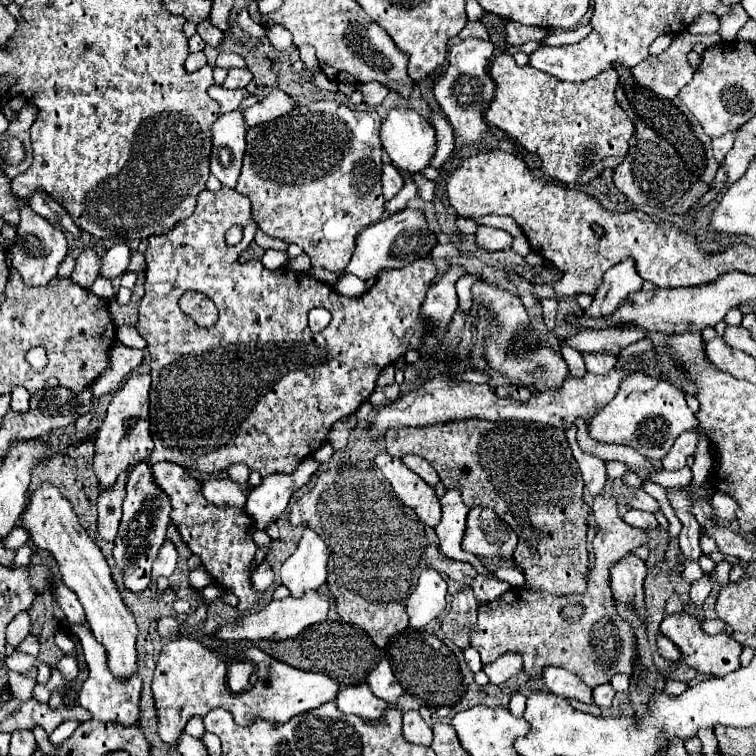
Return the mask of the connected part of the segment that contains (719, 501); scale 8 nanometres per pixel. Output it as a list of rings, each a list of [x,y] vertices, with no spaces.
[[[721,492],[713,494],[711,506],[713,506],[713,518],[717,522],[721,522],[721,520],[727,520],[727,522],[735,520],[735,510],[739,508],[739,504],[731,496],[725,496]]]

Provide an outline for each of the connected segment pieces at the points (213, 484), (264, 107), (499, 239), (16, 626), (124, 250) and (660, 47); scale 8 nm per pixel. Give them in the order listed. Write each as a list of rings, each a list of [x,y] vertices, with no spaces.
[[[209,478],[203,482],[203,496],[219,508],[243,508],[251,488],[251,482],[247,482],[247,486],[241,486],[231,478]]]
[[[273,88],[273,92],[265,100],[261,100],[255,106],[247,108],[243,112],[243,118],[245,118],[247,126],[251,128],[251,126],[265,124],[269,120],[275,120],[275,118],[291,112],[293,108],[295,108],[293,100],[281,88]]]
[[[479,226],[475,232],[475,242],[479,248],[487,250],[487,252],[495,252],[495,250],[507,250],[511,248],[511,234],[507,234],[505,230],[497,230],[497,228],[489,228],[489,226]]]
[[[21,612],[19,616],[13,618],[13,622],[7,626],[7,644],[9,646],[19,646],[25,636],[31,632],[31,618],[27,612]]]
[[[115,244],[111,246],[105,256],[101,258],[101,268],[99,268],[99,276],[113,280],[115,276],[121,276],[127,270],[129,264],[129,254],[131,250],[125,244]]]
[[[663,34],[663,36],[655,38],[655,42],[649,48],[649,54],[661,54],[661,52],[665,52],[665,48],[669,48],[671,42],[673,42],[673,34]]]

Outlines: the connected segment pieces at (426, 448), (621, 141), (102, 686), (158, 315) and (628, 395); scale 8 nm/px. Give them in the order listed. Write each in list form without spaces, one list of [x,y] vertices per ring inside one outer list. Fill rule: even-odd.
[[[465,418],[453,422],[441,422],[421,428],[401,428],[389,430],[385,436],[387,452],[395,458],[405,454],[417,454],[425,458],[439,474],[445,488],[461,490],[463,502],[473,506],[493,508],[519,536],[519,544],[513,552],[513,560],[525,574],[525,584],[535,592],[553,592],[553,594],[575,594],[585,592],[585,574],[587,574],[587,518],[589,508],[583,502],[583,480],[569,452],[569,442],[565,432],[559,428],[549,428],[547,424],[537,422],[489,422],[479,418]]]
[[[501,54],[493,60],[491,78],[495,82],[495,98],[487,108],[489,126],[503,130],[521,148],[539,156],[543,174],[563,184],[575,184],[577,178],[581,178],[581,184],[589,184],[591,180],[599,178],[603,170],[613,170],[615,166],[619,166],[625,160],[627,150],[629,150],[629,138],[635,134],[635,124],[615,100],[617,72],[613,68],[585,82],[568,82],[557,80],[555,76],[549,76],[531,66],[519,68],[509,58],[509,54]]]
[[[73,624],[71,630],[81,640],[83,654],[85,654],[85,660],[87,660],[87,666],[89,666],[89,678],[85,680],[85,684],[79,692],[79,706],[85,708],[87,712],[91,712],[91,716],[95,720],[101,720],[101,722],[119,722],[119,724],[125,724],[125,726],[137,724],[137,720],[139,720],[141,678],[139,676],[127,676],[125,680],[121,680],[121,678],[113,676],[109,672],[109,666],[107,666],[105,648],[95,640],[91,628],[87,624],[85,626]]]
[[[221,188],[217,192],[211,192],[211,190],[203,190],[197,198],[197,208],[195,212],[175,224],[167,234],[161,234],[161,236],[151,236],[149,238],[149,246],[147,246],[147,252],[145,252],[145,258],[147,258],[147,270],[145,270],[145,296],[141,300],[141,306],[139,306],[139,322],[137,322],[137,332],[147,340],[149,344],[149,354],[151,354],[151,404],[149,404],[149,422],[151,422],[151,436],[153,436],[153,442],[155,442],[155,448],[149,456],[149,464],[157,464],[157,462],[173,462],[173,464],[179,464],[183,466],[185,470],[197,470],[197,472],[203,472],[203,474],[219,474],[223,472],[225,468],[229,468],[231,464],[235,462],[243,462],[247,464],[249,468],[255,468],[263,478],[269,476],[269,474],[289,474],[289,472],[295,472],[297,470],[297,464],[301,464],[301,460],[305,460],[305,456],[309,456],[313,450],[317,450],[319,446],[323,446],[327,442],[327,434],[331,430],[331,426],[341,420],[341,418],[347,418],[351,414],[357,412],[357,408],[367,402],[367,398],[373,394],[375,390],[375,380],[379,376],[379,372],[397,362],[401,356],[405,356],[409,350],[417,350],[421,358],[425,360],[445,360],[447,364],[455,364],[457,362],[457,352],[455,350],[447,350],[443,344],[439,344],[437,348],[433,350],[423,350],[423,340],[425,340],[425,334],[427,334],[427,324],[423,322],[421,318],[421,304],[425,300],[425,292],[427,288],[435,282],[437,278],[437,268],[433,264],[433,260],[427,256],[427,258],[421,258],[421,260],[415,260],[413,264],[407,264],[405,268],[399,268],[399,270],[385,270],[379,274],[377,282],[373,288],[369,288],[363,296],[359,298],[347,298],[347,296],[341,296],[333,286],[327,286],[323,282],[315,282],[315,278],[311,278],[309,274],[297,274],[297,272],[291,272],[289,268],[277,268],[277,270],[267,270],[261,260],[247,260],[247,262],[241,262],[239,256],[241,252],[247,250],[247,246],[251,244],[253,236],[255,236],[255,222],[251,220],[251,204],[247,200],[247,196],[241,196],[237,190],[233,188]],[[231,226],[241,226],[243,228],[243,238],[239,244],[235,246],[229,246],[225,242],[225,232],[231,228]],[[187,290],[197,290],[197,292],[203,292],[205,296],[209,296],[215,304],[217,304],[217,310],[219,310],[219,320],[215,326],[211,328],[201,328],[197,326],[187,314],[181,312],[179,308],[179,298],[187,292]],[[311,308],[327,308],[333,316],[331,324],[319,332],[319,334],[313,334],[307,326],[307,314]]]
[[[641,372],[629,374],[621,382],[617,396],[589,420],[591,438],[607,444],[633,446],[639,454],[651,460],[661,460],[681,432],[697,428],[699,422],[687,406],[683,392],[661,378],[651,378]]]

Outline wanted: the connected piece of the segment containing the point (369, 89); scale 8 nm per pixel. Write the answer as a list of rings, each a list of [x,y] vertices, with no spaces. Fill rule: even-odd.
[[[361,84],[357,86],[357,90],[363,94],[363,100],[367,106],[379,106],[383,102],[383,98],[387,96],[387,88],[383,84]]]

